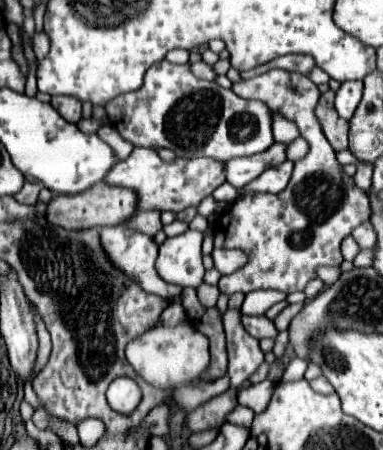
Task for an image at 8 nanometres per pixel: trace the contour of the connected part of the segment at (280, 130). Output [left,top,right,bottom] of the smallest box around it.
[273,114,299,144]

